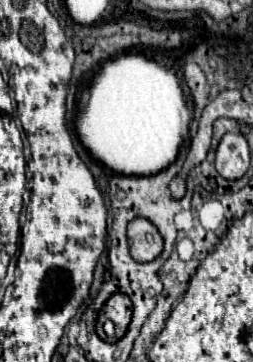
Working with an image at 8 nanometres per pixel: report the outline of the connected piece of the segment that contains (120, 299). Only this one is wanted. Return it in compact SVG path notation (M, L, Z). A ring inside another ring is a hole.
M116 293L104 303L104 307L98 315L98 325L96 325L98 335L108 343L116 343L124 337L124 333L130 325L130 319L132 319L132 301L130 301L130 297L122 295L122 293ZM106 319L112 319L114 325L116 325L116 335L114 337L106 337L106 333L102 331L102 325L104 325Z

